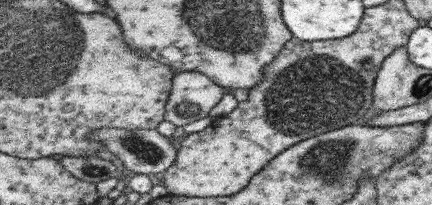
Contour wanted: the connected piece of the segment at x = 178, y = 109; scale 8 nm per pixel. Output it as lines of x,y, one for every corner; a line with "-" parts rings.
178,73
172,99
168,105
168,121
186,127
188,123
208,117
228,91
205,73

